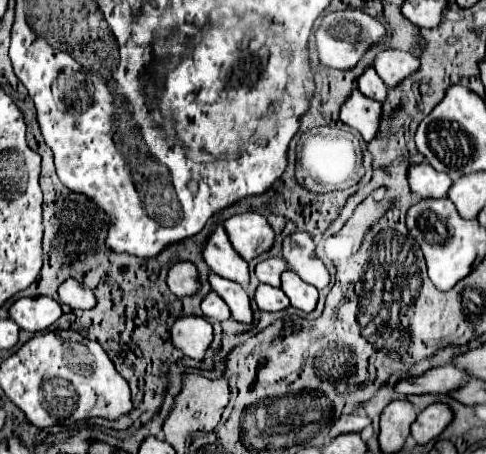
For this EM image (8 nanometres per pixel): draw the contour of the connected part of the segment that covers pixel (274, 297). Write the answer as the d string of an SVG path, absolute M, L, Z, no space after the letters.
M260 285L254 299L262 311L284 311L290 307L290 301L282 289L274 289L272 285Z

